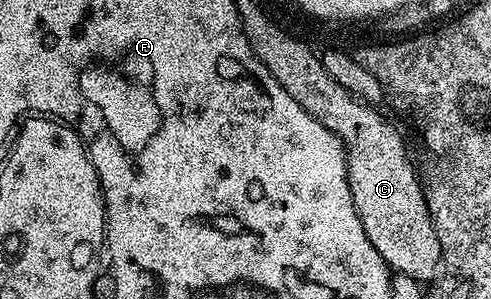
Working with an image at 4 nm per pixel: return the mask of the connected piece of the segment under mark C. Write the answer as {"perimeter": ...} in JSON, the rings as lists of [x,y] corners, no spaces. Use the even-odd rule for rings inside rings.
{"perimeter":[[[317,66],[317,82],[307,82],[307,86],[289,86],[291,92],[289,98],[301,106],[321,126],[328,128],[343,143],[343,149],[347,152],[347,181],[349,190],[353,194],[353,206],[357,210],[357,218],[361,218],[361,226],[365,226],[365,238],[373,242],[373,250],[381,254],[392,273],[408,275],[420,282],[427,282],[440,271],[443,255],[441,254],[441,242],[435,233],[435,227],[429,214],[427,197],[421,176],[415,173],[411,160],[407,157],[407,144],[403,136],[382,116],[378,107],[372,106],[362,100],[358,100],[345,86],[333,82],[329,78],[329,70],[325,66]]]}

